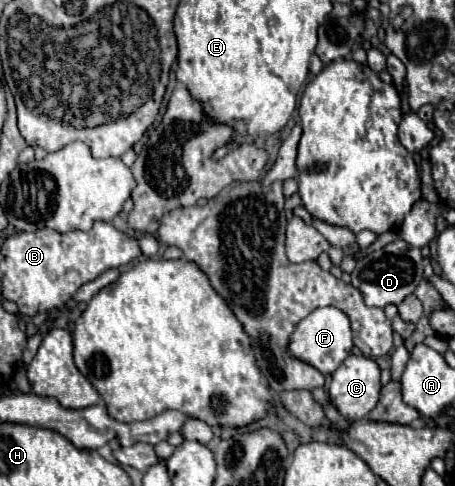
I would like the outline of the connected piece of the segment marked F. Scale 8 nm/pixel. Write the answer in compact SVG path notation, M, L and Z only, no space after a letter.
M334 306L314 310L296 326L286 350L288 350L288 356L314 366L322 374L332 374L352 350L352 330L350 330L348 316Z

